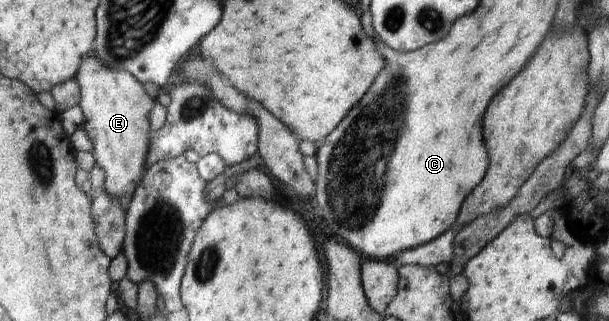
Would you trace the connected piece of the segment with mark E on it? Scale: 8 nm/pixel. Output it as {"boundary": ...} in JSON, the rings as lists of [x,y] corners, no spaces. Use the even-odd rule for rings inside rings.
{"boundary":[[[87,57],[75,76],[80,88],[79,106],[83,111],[83,128],[94,146],[96,165],[104,172],[103,190],[127,207],[133,190],[147,170],[150,154],[151,127],[149,112],[156,99],[152,99],[143,85],[129,72],[105,68],[97,57]]]}

